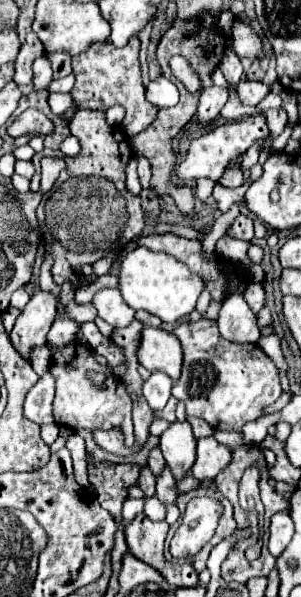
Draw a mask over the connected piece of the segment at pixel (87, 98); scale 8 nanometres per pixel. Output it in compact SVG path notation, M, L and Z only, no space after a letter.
M132 37L126 47L114 47L110 40L94 42L82 55L72 57L72 69L76 75L76 85L72 87L72 97L74 97L74 107L64 113L64 119L72 119L72 113L78 109L98 109L106 111L112 105L122 105L126 109L124 117L124 131L128 137L138 135L144 131L154 119L158 109L150 103L146 103L144 95L144 85L140 77L140 63L138 63L138 51L140 51L140 41L138 37Z

